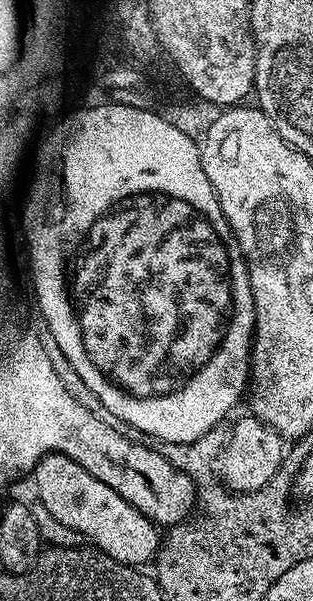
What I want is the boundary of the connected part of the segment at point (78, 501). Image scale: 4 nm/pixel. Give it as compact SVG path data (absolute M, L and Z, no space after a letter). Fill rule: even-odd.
M58 452L44 456L35 469L37 476L37 496L49 516L57 524L86 536L88 543L115 558L121 564L145 566L154 559L159 551L158 525L148 520L142 512L135 510L111 486L99 482L79 462L67 458Z

